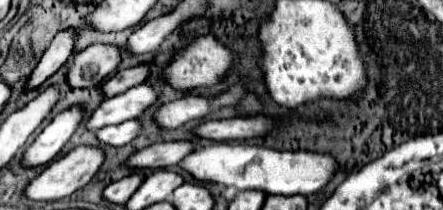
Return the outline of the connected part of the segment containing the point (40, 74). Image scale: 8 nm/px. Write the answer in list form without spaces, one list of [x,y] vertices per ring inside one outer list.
[[[58,33],[54,37],[54,41],[50,43],[50,47],[44,51],[36,69],[30,73],[30,77],[24,85],[24,91],[38,89],[52,73],[56,73],[68,61],[68,57],[72,55],[72,49],[74,49],[72,33]]]

